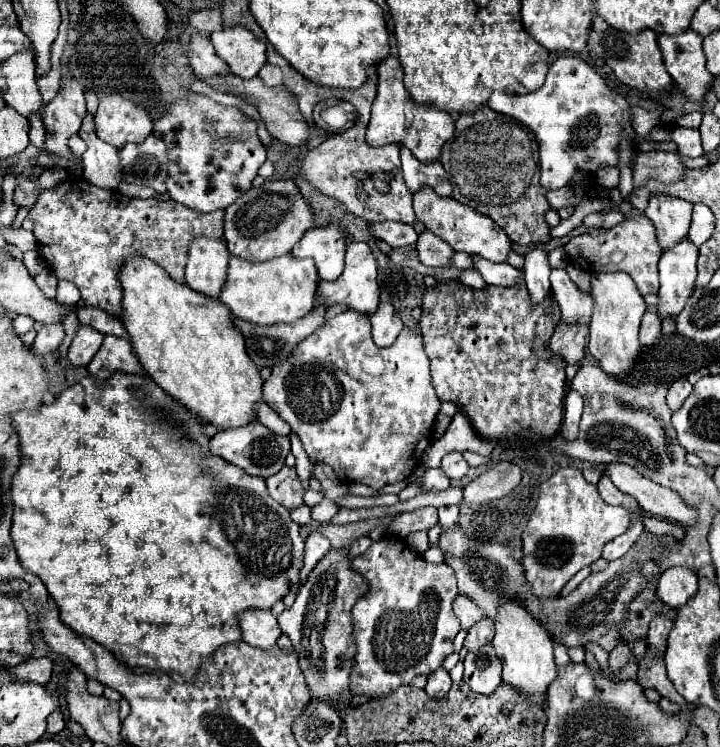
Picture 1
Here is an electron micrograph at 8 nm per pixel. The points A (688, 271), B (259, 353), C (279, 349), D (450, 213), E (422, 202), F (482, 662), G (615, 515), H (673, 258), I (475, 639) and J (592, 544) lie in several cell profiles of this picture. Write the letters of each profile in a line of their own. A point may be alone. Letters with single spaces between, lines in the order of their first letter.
A H
B C
D E
F
G J
I

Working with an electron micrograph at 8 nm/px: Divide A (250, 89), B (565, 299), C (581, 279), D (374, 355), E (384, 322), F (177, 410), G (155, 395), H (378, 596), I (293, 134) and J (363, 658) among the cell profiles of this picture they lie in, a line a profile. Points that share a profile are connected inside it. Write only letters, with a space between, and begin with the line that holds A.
A I
B
C
D
E
F G
H J

